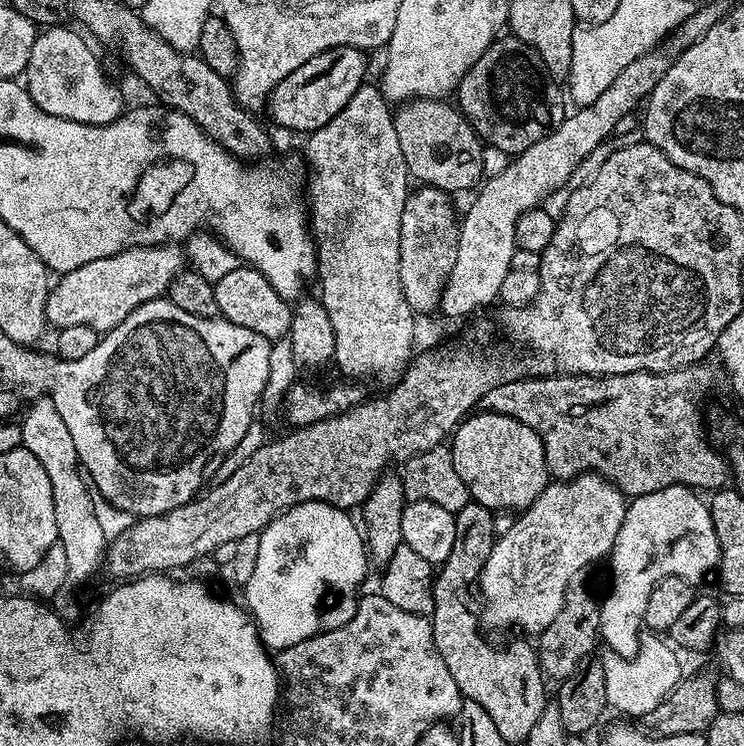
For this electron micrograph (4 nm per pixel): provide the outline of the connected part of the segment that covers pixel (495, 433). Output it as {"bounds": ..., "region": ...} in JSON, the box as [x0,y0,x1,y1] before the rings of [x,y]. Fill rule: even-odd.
{"bounds":[450,411,550,508],"region":[[[477,411],[456,427],[450,447],[454,470],[466,482],[469,497],[484,508],[529,508],[550,483],[542,438],[530,426],[518,422],[518,418]]]}

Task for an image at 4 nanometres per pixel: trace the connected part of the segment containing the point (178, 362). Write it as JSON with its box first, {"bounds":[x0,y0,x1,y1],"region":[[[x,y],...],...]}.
{"bounds":[48,298,274,517],"region":[[[167,298],[151,300],[138,306],[118,327],[111,328],[103,333],[103,336],[108,339],[108,344],[116,344],[116,360],[112,360],[112,376],[108,376],[108,388],[100,392],[100,388],[96,388],[96,380],[88,380],[92,372],[76,372],[75,362],[61,362],[54,368],[48,395],[51,396],[54,406],[58,406],[62,422],[66,422],[70,429],[70,438],[74,438],[74,450],[78,450],[81,469],[90,477],[95,491],[101,497],[104,495],[114,507],[121,508],[124,512],[133,512],[133,517],[161,516],[195,500],[201,489],[215,477],[230,450],[234,450],[234,446],[242,442],[242,434],[246,434],[246,430],[254,422],[255,416],[252,415],[256,412],[256,403],[259,405],[264,395],[264,387],[268,381],[268,350],[274,344],[271,340],[261,340],[258,334],[247,332],[246,326],[238,326],[216,316],[190,314],[189,311],[182,310],[182,306],[174,306],[174,302]]]}

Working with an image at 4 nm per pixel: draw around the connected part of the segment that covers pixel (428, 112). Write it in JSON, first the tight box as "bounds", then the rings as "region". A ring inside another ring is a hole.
{"bounds":[392,99,484,194],"region":[[[443,99],[438,100],[410,100],[401,103],[395,109],[392,121],[394,130],[398,130],[398,146],[402,146],[402,158],[408,167],[408,175],[413,181],[424,186],[440,188],[443,192],[457,194],[464,192],[467,188],[475,189],[481,183],[484,176],[484,149],[476,131],[472,129],[468,119],[459,107],[452,108]]]}

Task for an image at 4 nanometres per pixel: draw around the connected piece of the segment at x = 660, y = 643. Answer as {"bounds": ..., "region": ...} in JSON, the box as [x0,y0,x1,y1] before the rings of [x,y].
{"bounds":[602,634,682,718],"region":[[[656,634],[641,635],[638,650],[627,658],[605,651],[602,659],[606,674],[608,708],[621,712],[624,715],[621,717],[624,718],[642,718],[650,714],[650,710],[654,710],[658,702],[669,696],[682,679],[679,655],[681,653],[667,639]]]}

